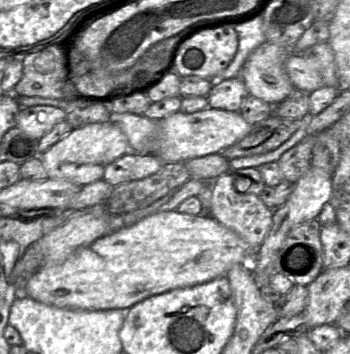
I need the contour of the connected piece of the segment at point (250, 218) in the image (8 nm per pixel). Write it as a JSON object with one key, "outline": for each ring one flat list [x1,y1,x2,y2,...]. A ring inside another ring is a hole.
{"outline":[[231,172,225,173,212,183,210,215,255,249,262,245,273,223,273,210,268,208,258,195,238,192]]}

